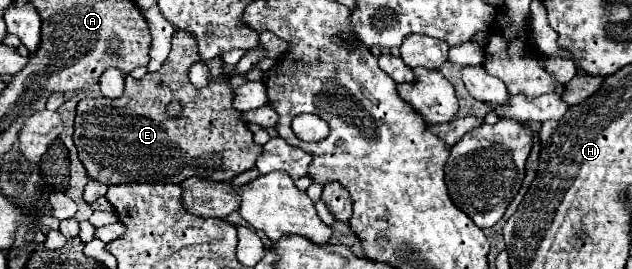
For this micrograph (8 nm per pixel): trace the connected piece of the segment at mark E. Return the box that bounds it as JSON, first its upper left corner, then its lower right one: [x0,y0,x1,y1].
[74,30,262,186]

